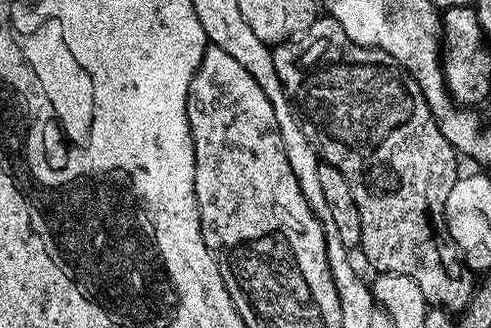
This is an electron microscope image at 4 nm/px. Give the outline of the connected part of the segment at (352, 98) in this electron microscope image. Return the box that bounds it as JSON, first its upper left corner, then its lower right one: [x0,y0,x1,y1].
[271,17,473,308]

